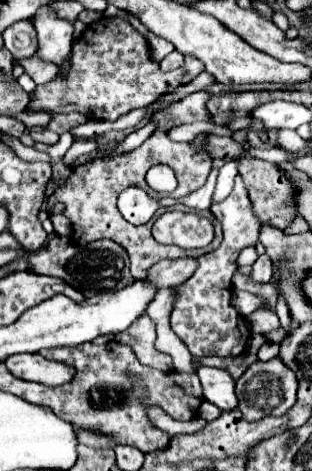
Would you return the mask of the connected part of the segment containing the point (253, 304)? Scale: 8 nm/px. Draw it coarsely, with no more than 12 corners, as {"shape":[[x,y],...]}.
{"shape":[[234,290],[232,304],[242,316],[268,308],[266,298]]}

